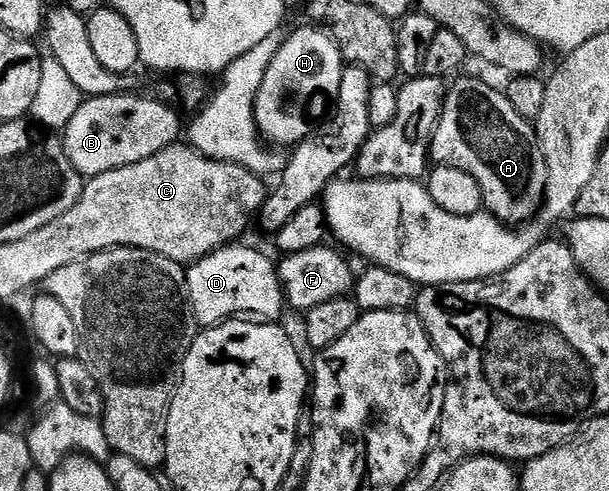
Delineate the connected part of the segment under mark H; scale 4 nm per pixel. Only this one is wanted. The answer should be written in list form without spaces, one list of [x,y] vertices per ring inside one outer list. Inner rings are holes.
[[[316,25],[308,26],[312,27],[298,28],[277,49],[276,56],[266,63],[264,77],[260,81],[260,88],[256,94],[256,129],[260,132],[263,142],[276,149],[291,149],[313,134],[319,128],[316,126],[327,115],[329,118],[338,97],[338,89],[342,85],[342,73],[346,64],[339,45],[332,40],[327,30]]]

